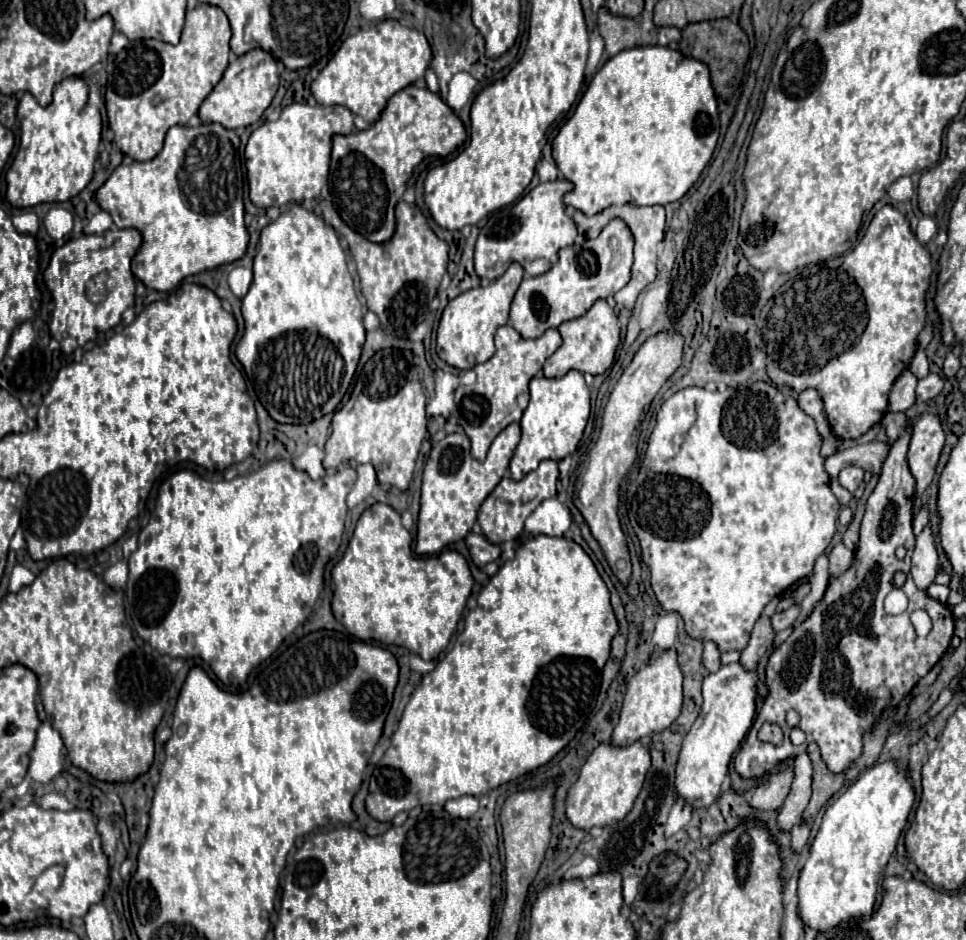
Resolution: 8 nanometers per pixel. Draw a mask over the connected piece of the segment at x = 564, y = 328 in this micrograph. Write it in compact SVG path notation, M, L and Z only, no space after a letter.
M596 300L592 308L574 320L568 320L558 326L558 332L562 334L562 346L546 360L544 364L544 376L546 378L560 378L568 370L578 370L578 372L588 372L592 376L606 372L616 356L616 348L620 344L620 326L618 318L612 310L612 306L606 300Z

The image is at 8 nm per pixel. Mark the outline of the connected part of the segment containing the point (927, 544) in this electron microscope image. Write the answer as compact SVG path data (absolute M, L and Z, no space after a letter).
M924 528L916 536L916 550L912 554L910 574L914 578L914 584L920 590L926 590L934 582L936 570L938 570L938 554L936 554L934 538L932 538L930 528Z

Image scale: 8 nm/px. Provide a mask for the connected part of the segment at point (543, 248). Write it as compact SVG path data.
M558 178L554 182L544 182L532 188L526 196L522 196L518 202L508 206L506 210L496 210L494 214L488 216L486 224L480 228L476 246L474 246L474 268L480 278L486 280L496 280L500 274L506 272L506 268L512 262L520 262L520 266L526 270L530 276L540 276L552 268L552 264L558 260L558 252L564 246L570 246L576 238L576 224L572 218L566 214L566 206L562 202L562 196L572 190L572 182L566 178Z

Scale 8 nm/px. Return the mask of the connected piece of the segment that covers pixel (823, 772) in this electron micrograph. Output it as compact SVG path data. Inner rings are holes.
M812 742L808 744L808 756L812 760L812 768L814 768L814 774L812 774L812 798L810 798L810 804L808 808L804 810L804 816L802 820L812 820L816 816L816 812L836 794L840 792L840 788L844 786L846 782L846 772L842 774L830 774L820 758L820 750L818 746Z

